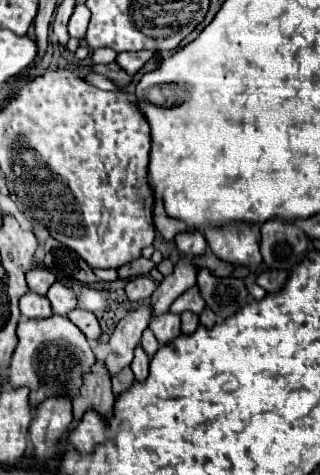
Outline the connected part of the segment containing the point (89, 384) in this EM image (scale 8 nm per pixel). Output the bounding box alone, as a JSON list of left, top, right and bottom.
[74,361,114,419]

